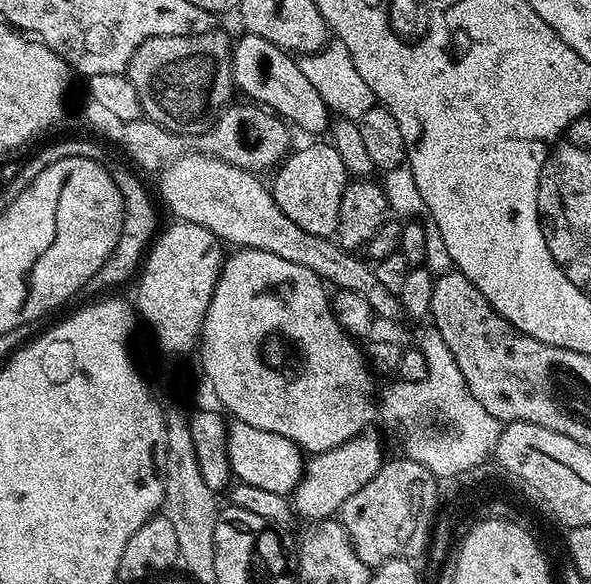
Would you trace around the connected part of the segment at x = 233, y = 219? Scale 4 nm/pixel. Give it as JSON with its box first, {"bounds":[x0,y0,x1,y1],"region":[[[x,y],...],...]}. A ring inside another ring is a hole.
{"bounds":[159,150,402,319],"region":[[[200,150],[191,152],[178,156],[159,173],[161,196],[166,206],[177,215],[174,217],[178,221],[203,226],[226,245],[279,254],[279,258],[287,258],[287,262],[295,262],[295,266],[307,266],[307,270],[315,273],[326,285],[334,284],[334,289],[351,290],[367,298],[373,307],[374,317],[402,319],[398,293],[383,287],[379,278],[375,278],[372,267],[357,257],[360,255],[342,248],[330,237],[307,234],[295,226],[295,222],[291,222],[291,218],[279,210],[272,191],[266,185],[264,188],[254,173],[207,156]]]}

